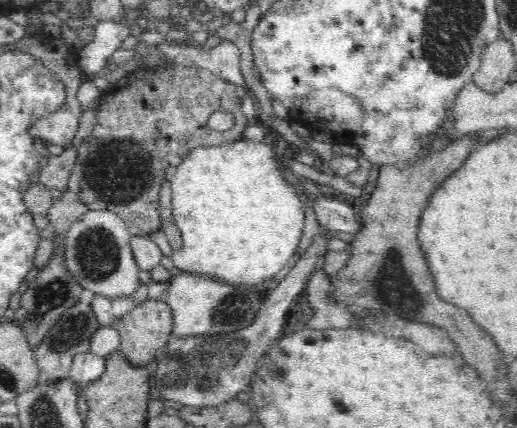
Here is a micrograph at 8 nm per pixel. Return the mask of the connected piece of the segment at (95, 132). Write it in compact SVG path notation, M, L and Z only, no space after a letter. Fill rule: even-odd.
M172 66L171 68L160 68L160 67L152 67L152 68L138 68L137 70L131 71L127 73L123 78L119 78L119 81L113 84L108 90L102 93L101 100L98 101L100 103L100 107L98 107L97 112L97 123L92 129L92 132L84 139L82 144L77 147L77 159L74 165L74 169L72 169L70 173L70 179L68 181L68 189L74 193L79 200L86 205L87 209L90 210L108 210L112 213L120 216L124 222L126 222L126 226L128 226L128 231L134 235L142 235L148 236L150 232L156 231L160 228L160 190L162 181L165 180L165 171L169 167L177 167L184 161L184 156L187 156L192 148L200 147L200 146L215 146L216 144L231 142L234 140L240 140L242 138L242 134L244 133L244 129L248 127L248 121L246 117L243 117L241 113L241 102L242 99L249 95L250 92L246 87L236 85L235 83L229 82L220 76L214 75L212 72L207 69L195 66ZM228 105L230 105L230 112L236 117L236 121L234 125L232 125L232 129L228 129L228 131L196 131L196 135L174 135L174 133L170 133L170 129L174 129L174 127L168 127L170 123L164 123L164 121L168 121L168 119L176 119L176 125L184 125L184 119L188 119L188 121L192 121L192 119L196 119L196 123L200 125L204 125L206 123L206 115L208 113L212 113L215 111L228 111Z

